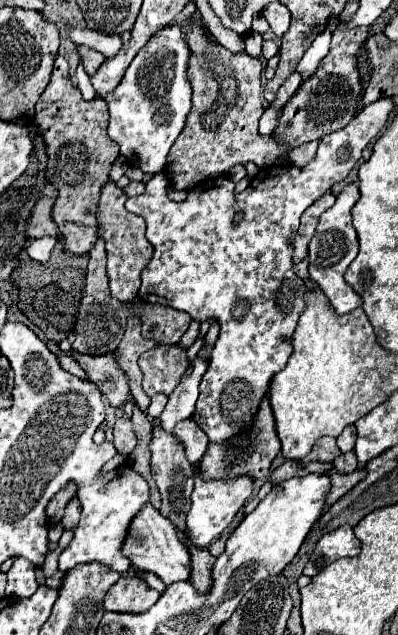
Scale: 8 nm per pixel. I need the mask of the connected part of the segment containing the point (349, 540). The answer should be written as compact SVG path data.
M344 524L320 538L320 542L314 548L314 554L310 556L304 574L316 576L322 568L336 562L338 558L346 556L358 556L360 554L360 540L354 536L352 526Z

